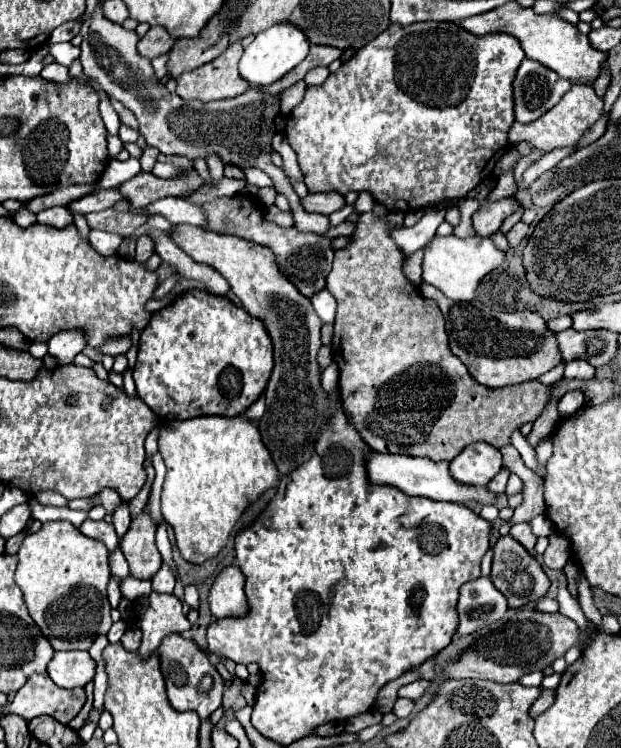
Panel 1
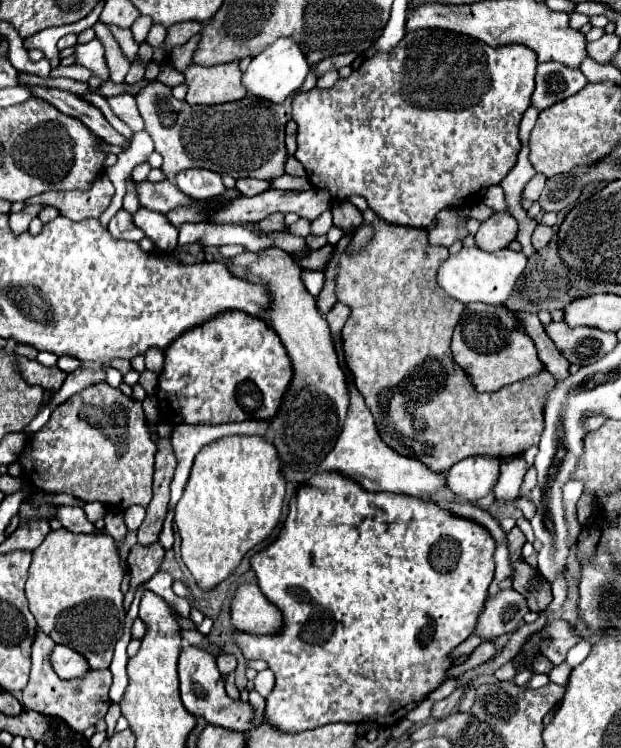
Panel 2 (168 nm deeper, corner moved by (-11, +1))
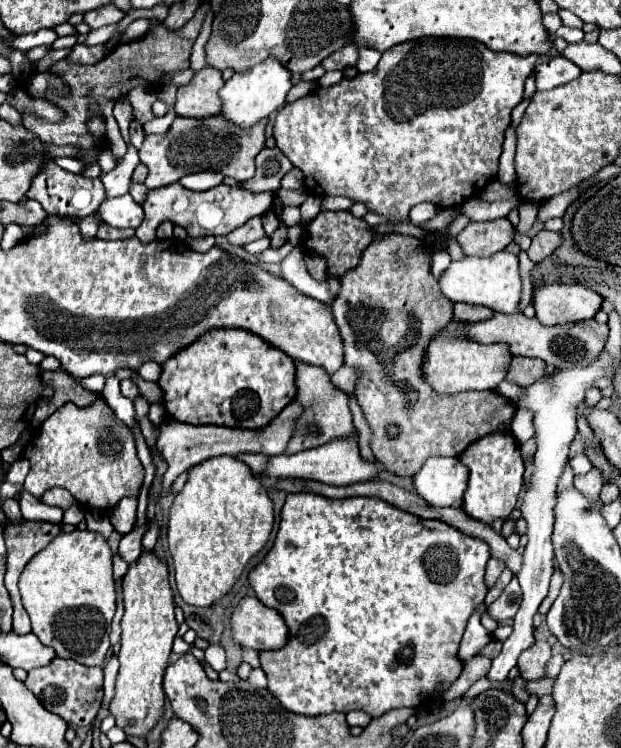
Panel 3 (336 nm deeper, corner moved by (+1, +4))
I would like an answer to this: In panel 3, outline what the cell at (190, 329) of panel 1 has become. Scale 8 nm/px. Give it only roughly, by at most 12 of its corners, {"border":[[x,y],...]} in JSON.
{"border":[[216,329],[168,359],[166,417],[260,429],[296,365]]}

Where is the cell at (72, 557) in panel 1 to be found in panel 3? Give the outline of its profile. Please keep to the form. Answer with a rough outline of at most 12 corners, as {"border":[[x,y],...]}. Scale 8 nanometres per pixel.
{"border":[[60,533],[20,575],[32,633],[104,665],[112,549]]}

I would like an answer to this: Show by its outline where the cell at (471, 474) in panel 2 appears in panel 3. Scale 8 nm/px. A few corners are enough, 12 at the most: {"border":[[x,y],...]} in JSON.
{"border":[[430,457],[412,477],[432,507],[460,507],[468,469]]}

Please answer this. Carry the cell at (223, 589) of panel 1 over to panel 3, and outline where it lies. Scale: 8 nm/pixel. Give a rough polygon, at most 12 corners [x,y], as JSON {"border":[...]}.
{"border":[[256,597],[232,615],[244,649],[274,651],[288,643],[284,619]]}

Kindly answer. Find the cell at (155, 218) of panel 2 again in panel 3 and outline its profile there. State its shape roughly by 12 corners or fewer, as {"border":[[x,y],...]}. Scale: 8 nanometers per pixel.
{"border":[[128,193],[104,199],[98,213],[112,227],[136,229],[142,207]]}

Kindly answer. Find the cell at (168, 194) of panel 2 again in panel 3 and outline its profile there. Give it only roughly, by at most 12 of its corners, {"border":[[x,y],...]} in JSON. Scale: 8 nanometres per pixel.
{"border":[[180,183],[148,191],[136,237],[162,221],[190,237],[228,235],[272,207],[274,193]]}

